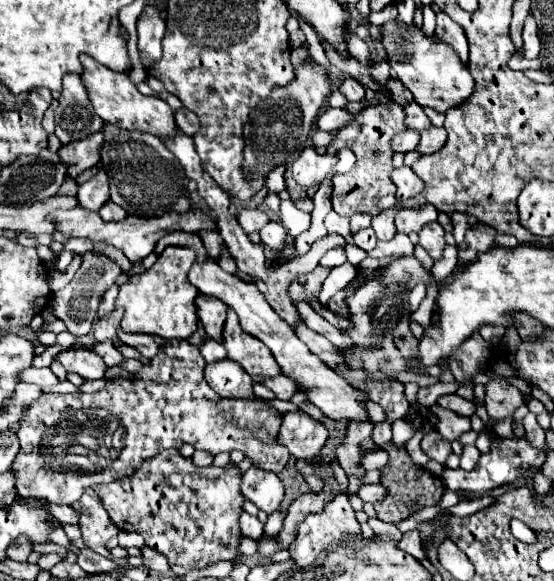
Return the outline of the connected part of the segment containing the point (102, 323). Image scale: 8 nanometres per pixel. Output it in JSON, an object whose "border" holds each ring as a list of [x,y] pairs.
{"border":[[[113,310],[111,314],[107,314],[107,316],[103,316],[103,318],[97,318],[97,320],[95,320],[95,324],[93,324],[95,340],[97,340],[97,342],[103,342],[103,340],[117,342],[117,340],[119,340],[117,330],[119,330],[121,316],[123,316],[123,312]]]}

